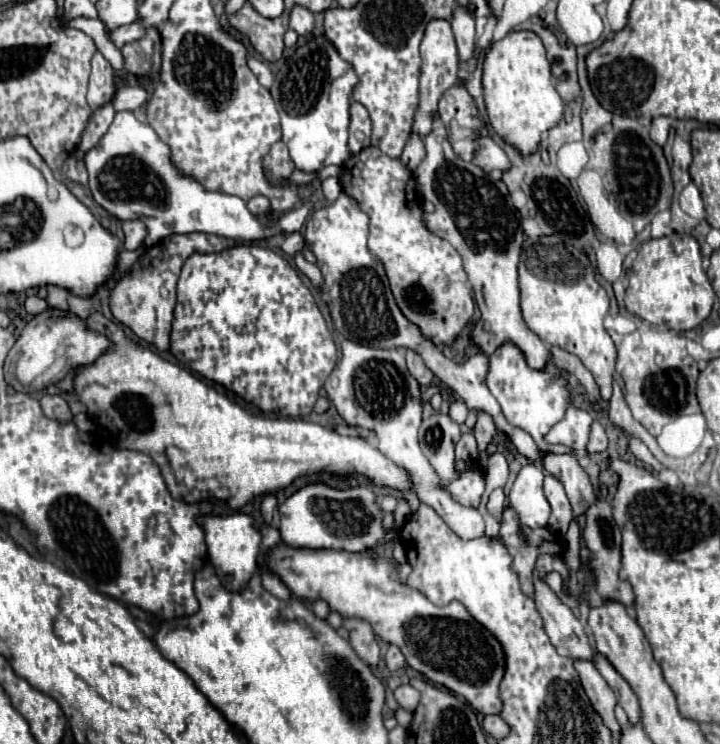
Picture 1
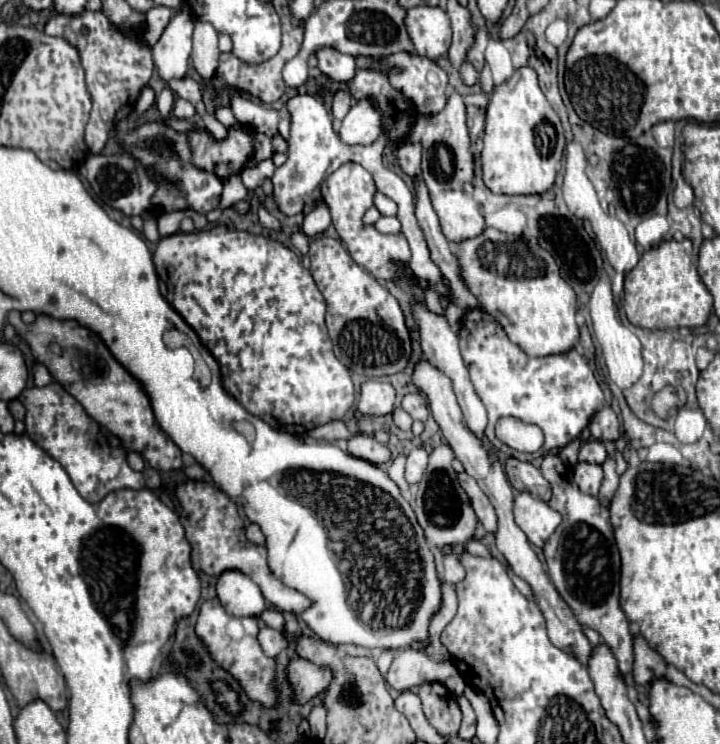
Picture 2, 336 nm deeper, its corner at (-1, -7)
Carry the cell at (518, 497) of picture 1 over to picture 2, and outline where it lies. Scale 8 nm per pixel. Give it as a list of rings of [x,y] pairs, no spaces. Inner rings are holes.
[[[520,492],[514,500],[514,518],[516,524],[524,530],[528,540],[542,548],[556,526],[562,522],[562,516],[552,510],[546,502],[532,498],[526,492]]]

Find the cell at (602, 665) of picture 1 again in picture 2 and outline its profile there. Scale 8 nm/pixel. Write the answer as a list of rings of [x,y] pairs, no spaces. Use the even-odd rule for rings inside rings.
[[[556,454],[544,456],[540,470],[554,490],[550,506],[562,512],[562,524],[542,548],[548,564],[548,574],[564,602],[574,610],[578,622],[598,630],[602,642],[614,650],[620,672],[630,674],[634,664],[634,634],[630,630],[628,618],[618,604],[620,554],[614,542],[608,508],[602,506],[596,498],[580,492],[580,488],[570,480],[572,468],[566,466]]]

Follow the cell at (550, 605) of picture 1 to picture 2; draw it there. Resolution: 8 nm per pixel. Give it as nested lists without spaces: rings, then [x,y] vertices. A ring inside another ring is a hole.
[[[460,472],[458,474],[458,482],[460,486],[464,488],[464,492],[468,494],[470,502],[472,502],[472,508],[478,516],[478,520],[482,522],[482,526],[488,530],[488,532],[494,532],[496,530],[496,514],[494,514],[494,508],[490,504],[490,500],[486,498],[486,494],[480,490],[480,486],[476,484],[474,478],[470,478],[466,472]]]

